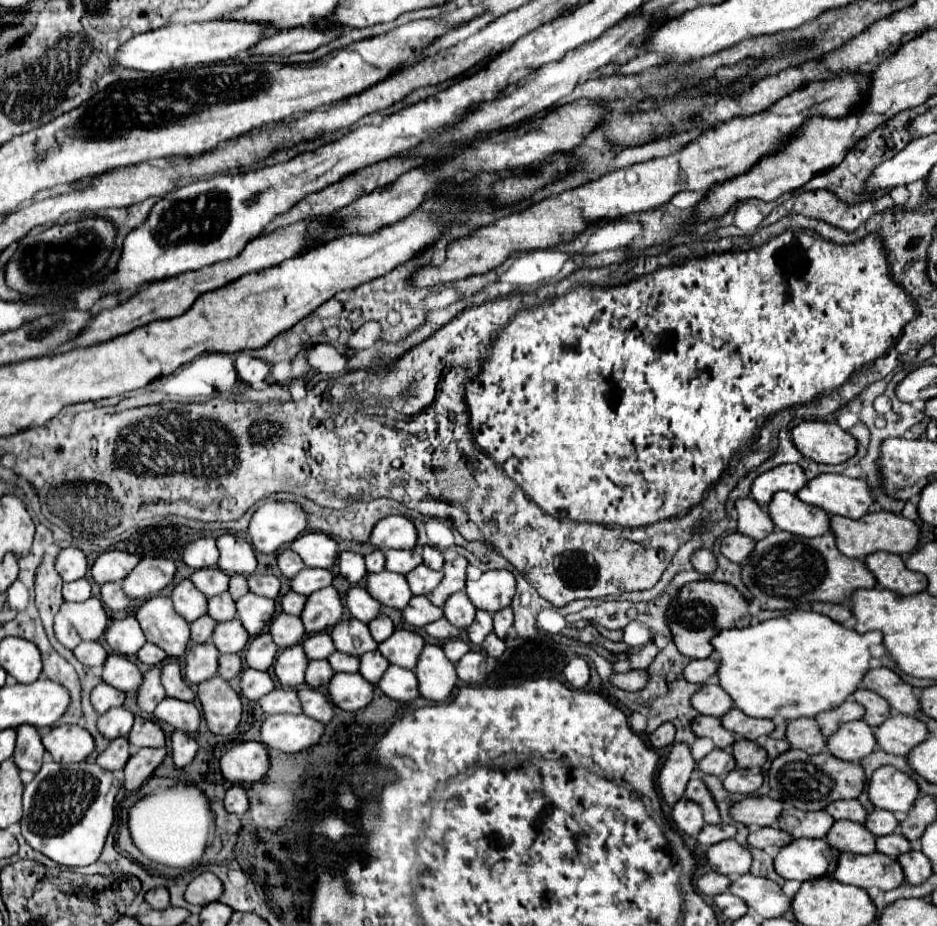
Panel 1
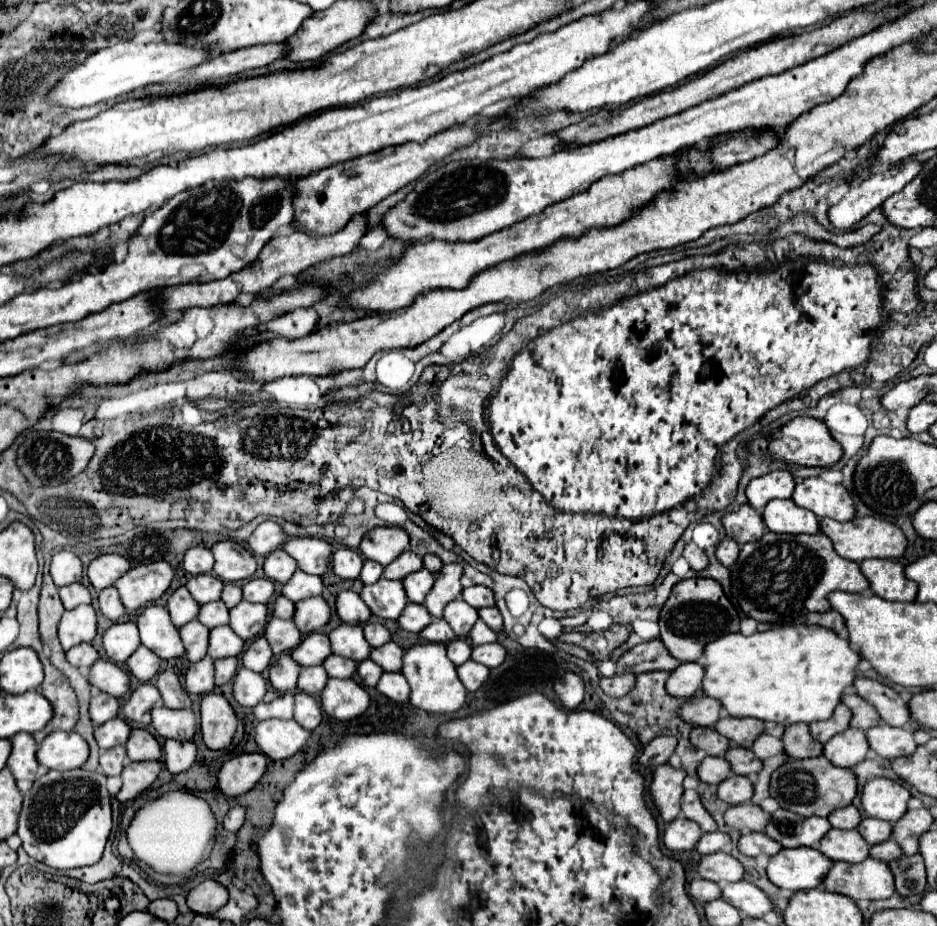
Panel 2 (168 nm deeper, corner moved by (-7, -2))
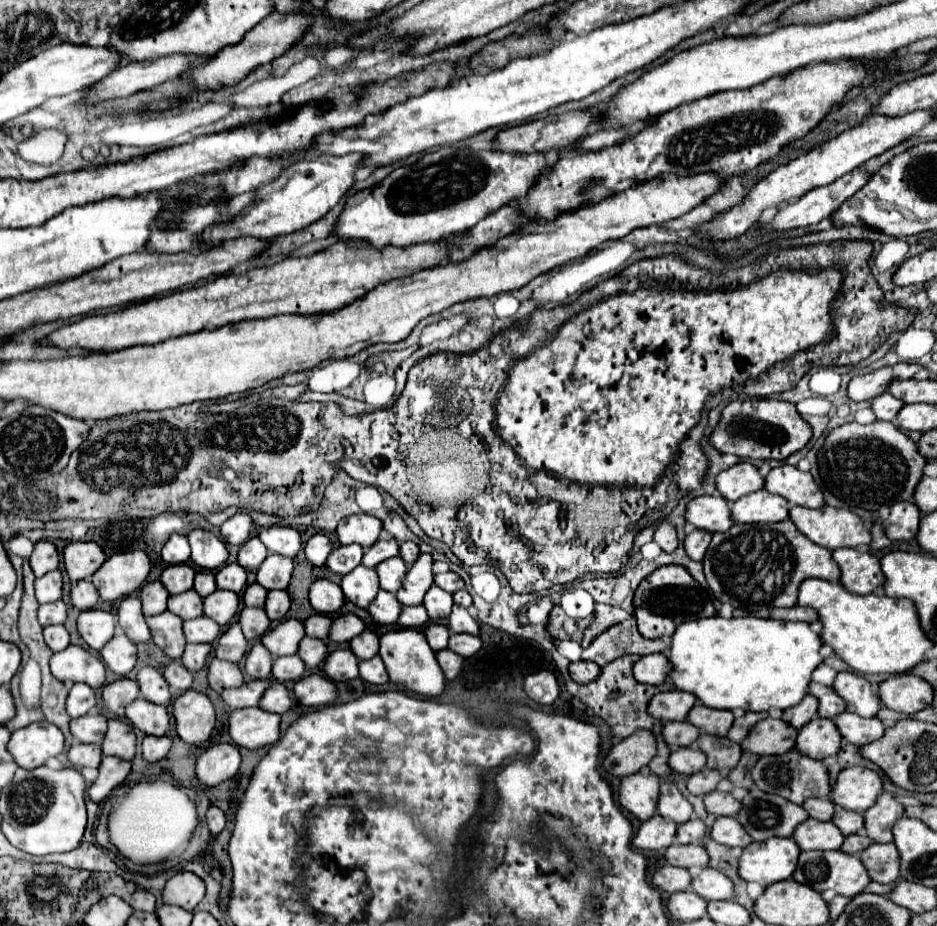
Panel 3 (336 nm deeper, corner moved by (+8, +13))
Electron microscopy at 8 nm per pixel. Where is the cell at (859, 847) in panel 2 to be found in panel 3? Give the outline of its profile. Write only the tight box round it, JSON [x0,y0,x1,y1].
[793,819,843,851]

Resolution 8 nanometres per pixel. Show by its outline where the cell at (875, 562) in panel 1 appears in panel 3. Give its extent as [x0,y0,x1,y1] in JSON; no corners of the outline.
[833,549,885,595]

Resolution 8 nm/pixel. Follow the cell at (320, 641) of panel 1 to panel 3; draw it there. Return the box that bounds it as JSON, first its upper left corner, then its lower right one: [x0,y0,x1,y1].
[261,619,305,657]

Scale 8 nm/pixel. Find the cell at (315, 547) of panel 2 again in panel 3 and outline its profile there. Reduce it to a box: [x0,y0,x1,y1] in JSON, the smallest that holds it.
[259,527,301,557]

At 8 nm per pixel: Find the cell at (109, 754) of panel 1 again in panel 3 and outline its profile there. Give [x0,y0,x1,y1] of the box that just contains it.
[67,743,101,767]

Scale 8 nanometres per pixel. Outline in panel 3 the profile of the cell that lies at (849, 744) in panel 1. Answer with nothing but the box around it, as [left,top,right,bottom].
[795,717,841,759]

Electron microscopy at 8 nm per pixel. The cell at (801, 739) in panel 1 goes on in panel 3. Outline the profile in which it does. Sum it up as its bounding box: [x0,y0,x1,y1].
[741,717,797,755]

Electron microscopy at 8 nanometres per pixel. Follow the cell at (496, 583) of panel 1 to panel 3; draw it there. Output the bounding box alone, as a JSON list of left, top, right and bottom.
[435,571,465,593]

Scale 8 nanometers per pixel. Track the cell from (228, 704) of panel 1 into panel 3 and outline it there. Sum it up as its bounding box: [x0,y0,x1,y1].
[173,689,215,745]

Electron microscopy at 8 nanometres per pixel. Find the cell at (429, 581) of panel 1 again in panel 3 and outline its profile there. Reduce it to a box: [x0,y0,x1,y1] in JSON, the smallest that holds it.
[375,557,407,593]

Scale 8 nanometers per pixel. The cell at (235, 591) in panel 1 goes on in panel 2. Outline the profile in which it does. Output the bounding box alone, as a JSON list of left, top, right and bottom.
[222,584,242,608]

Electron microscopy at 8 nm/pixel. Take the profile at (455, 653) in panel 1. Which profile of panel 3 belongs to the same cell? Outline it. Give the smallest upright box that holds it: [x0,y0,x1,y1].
[423,623,451,651]

